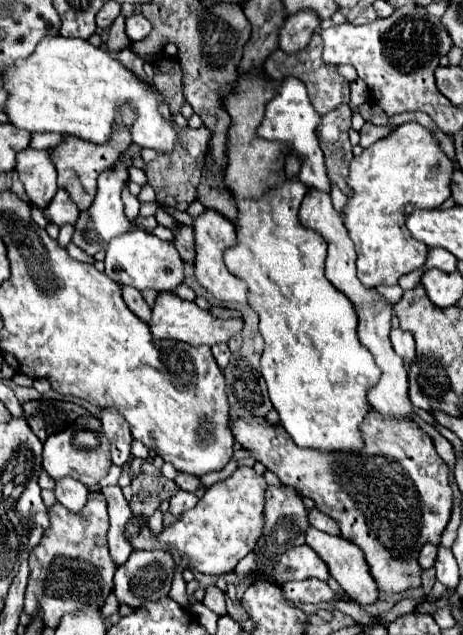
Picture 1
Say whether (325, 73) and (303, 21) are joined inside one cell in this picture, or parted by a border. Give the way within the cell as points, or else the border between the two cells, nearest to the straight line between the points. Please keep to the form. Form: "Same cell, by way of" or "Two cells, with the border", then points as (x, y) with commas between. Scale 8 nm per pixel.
Two cells, with the border (278, 50), (285, 51), (285, 53), (290, 54), (298, 53), (299, 51), (302, 51), (311, 42), (312, 36), (315, 34)

